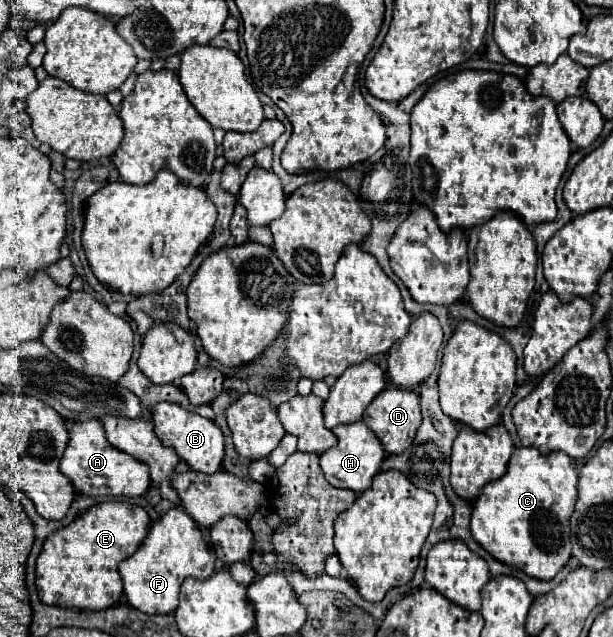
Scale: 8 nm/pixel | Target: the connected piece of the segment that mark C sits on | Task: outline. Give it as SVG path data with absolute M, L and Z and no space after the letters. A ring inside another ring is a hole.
M515 447L507 463L505 475L493 483L487 483L481 489L481 495L473 501L471 535L497 561L513 565L523 573L527 573L529 577L553 579L555 573L571 557L569 517L573 513L575 501L577 501L577 473L569 455L565 455L563 451L541 455L535 447Z

